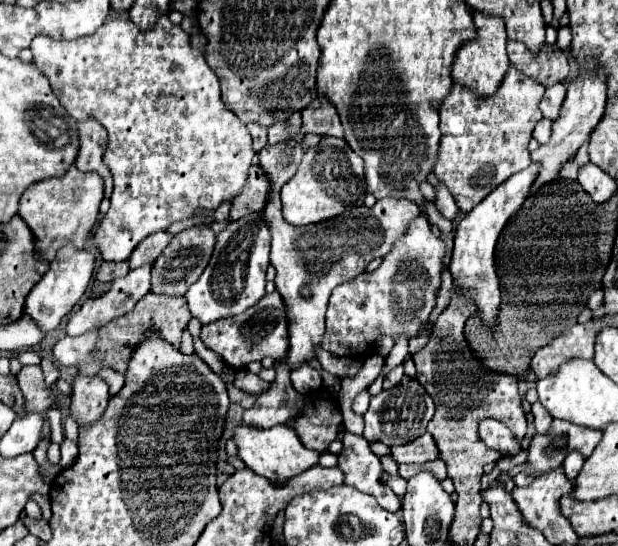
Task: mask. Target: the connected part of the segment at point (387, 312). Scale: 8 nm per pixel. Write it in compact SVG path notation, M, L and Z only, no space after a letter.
M418 215L376 271L362 273L358 279L342 283L332 291L322 347L338 357L360 359L364 351L376 345L380 335L416 337L428 323L436 305L436 295L442 283L440 275L442 269L446 269L444 255L444 241L432 235L428 219Z

